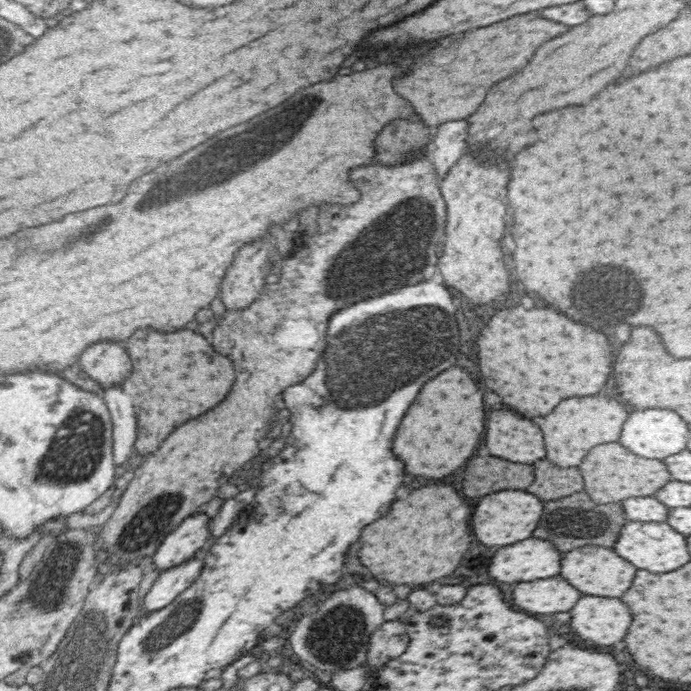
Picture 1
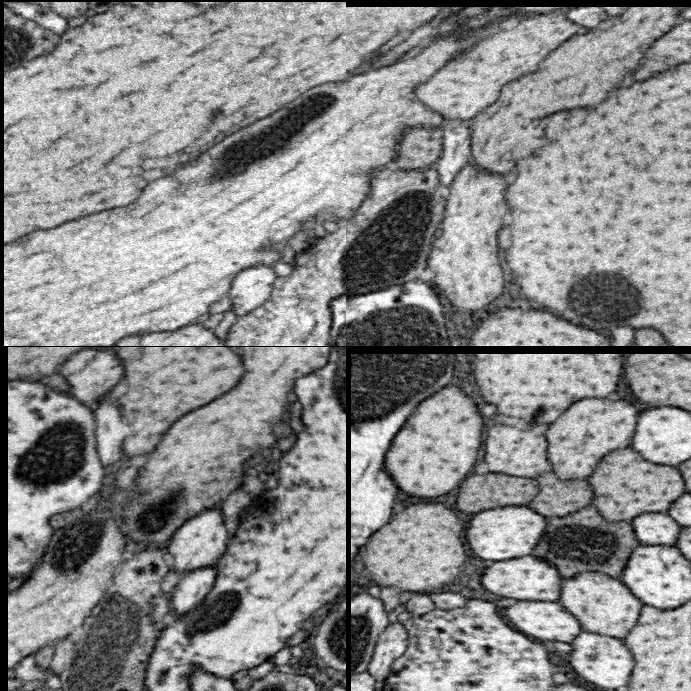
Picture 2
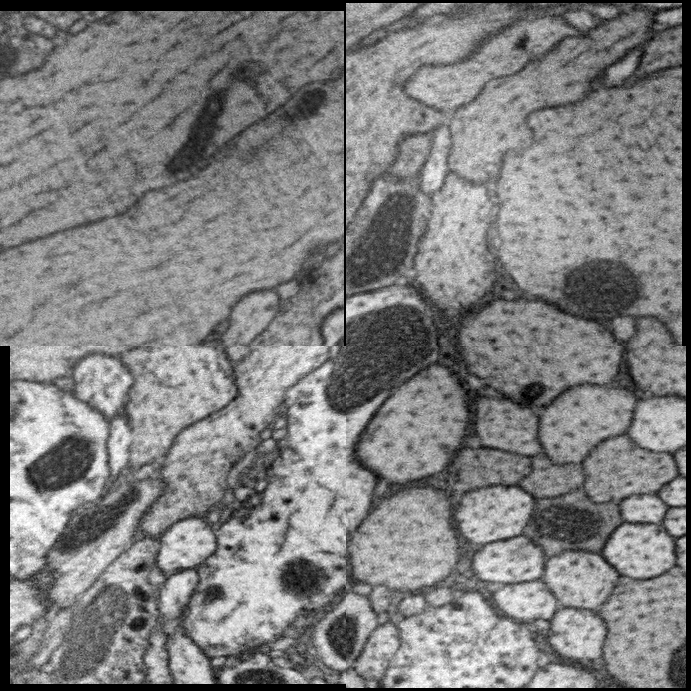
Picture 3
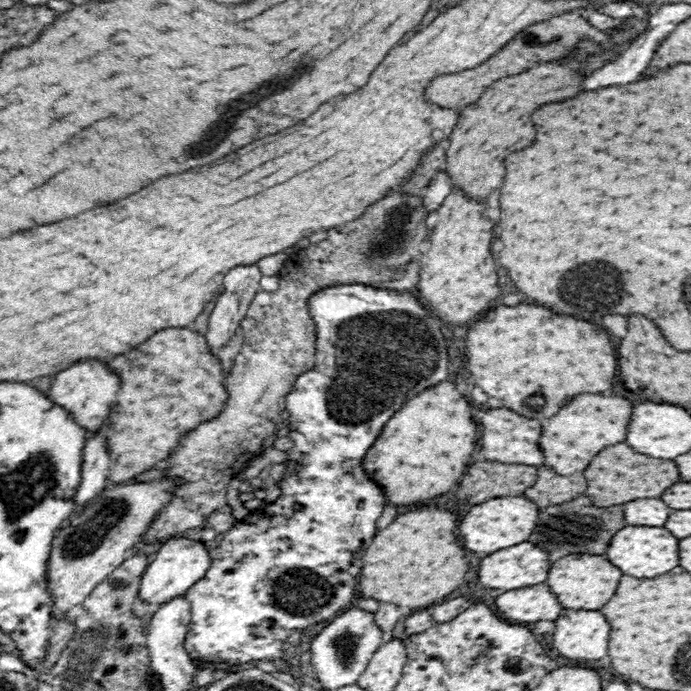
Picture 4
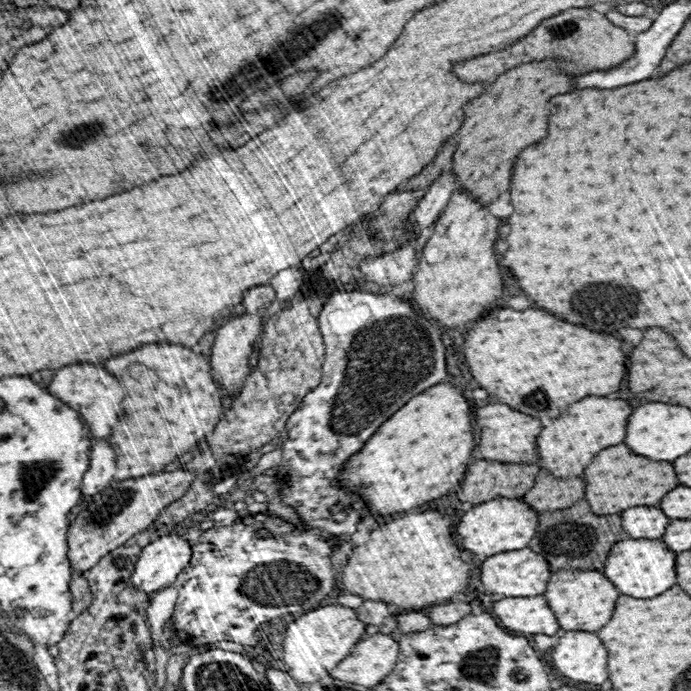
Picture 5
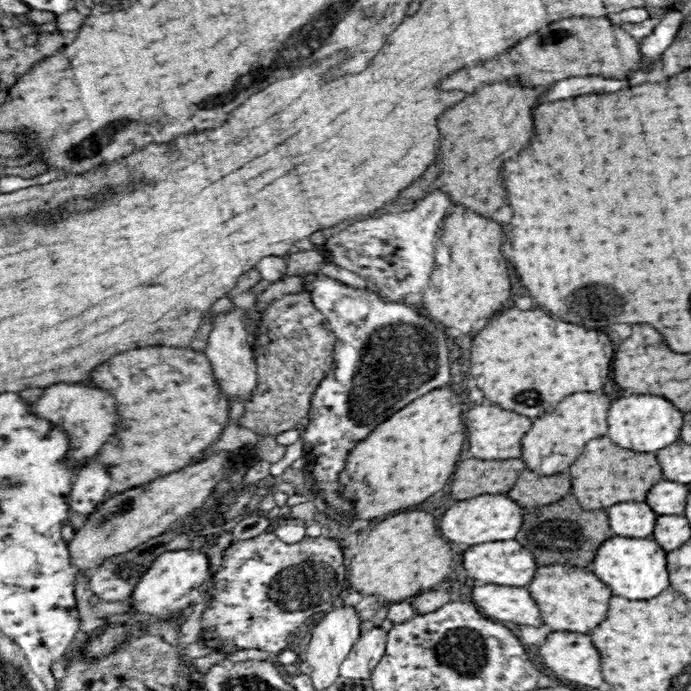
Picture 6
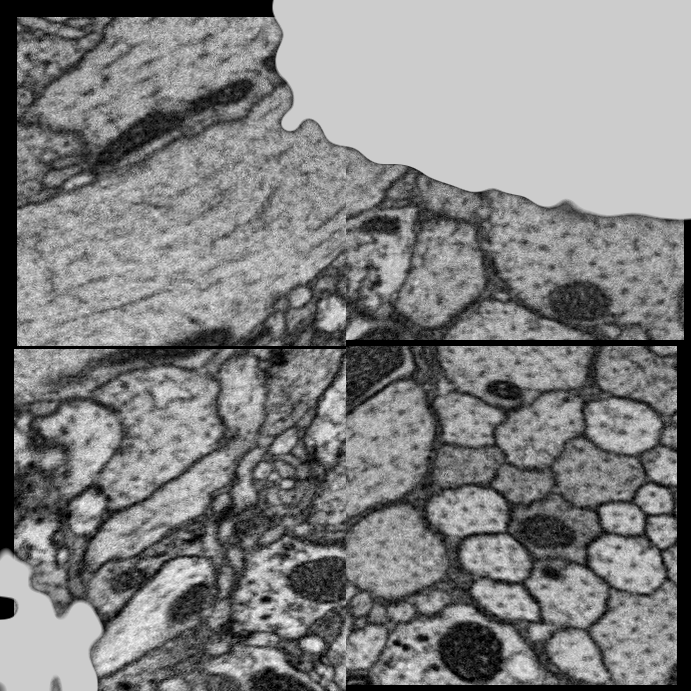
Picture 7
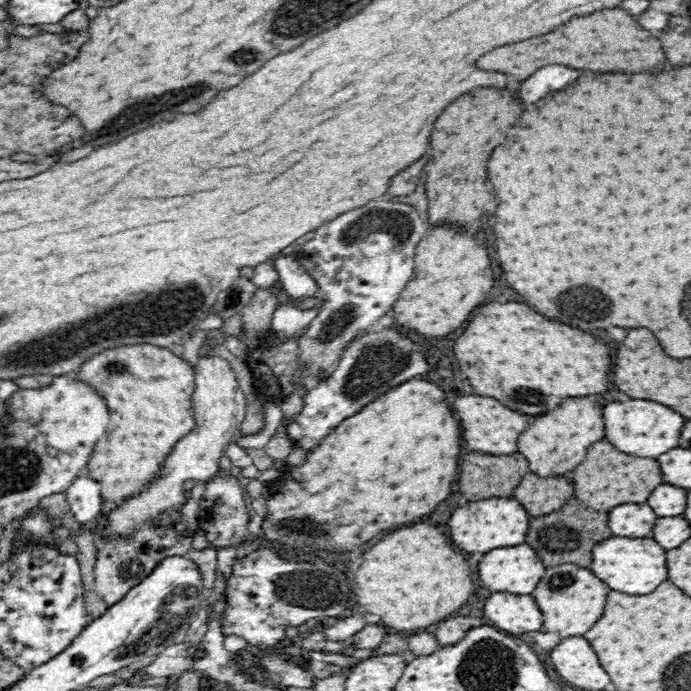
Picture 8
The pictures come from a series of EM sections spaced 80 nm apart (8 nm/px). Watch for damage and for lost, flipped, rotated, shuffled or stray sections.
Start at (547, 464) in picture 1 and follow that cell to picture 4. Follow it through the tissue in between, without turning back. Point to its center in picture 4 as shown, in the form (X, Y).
(551, 490)

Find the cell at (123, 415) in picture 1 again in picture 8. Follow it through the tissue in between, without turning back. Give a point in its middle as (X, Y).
(85, 500)

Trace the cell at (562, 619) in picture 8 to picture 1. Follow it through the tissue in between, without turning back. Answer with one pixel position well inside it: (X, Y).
(597, 570)

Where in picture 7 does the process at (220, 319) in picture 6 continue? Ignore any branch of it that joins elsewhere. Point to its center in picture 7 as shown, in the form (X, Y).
(129, 532)

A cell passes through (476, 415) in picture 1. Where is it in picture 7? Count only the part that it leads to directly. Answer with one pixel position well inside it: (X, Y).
(379, 452)

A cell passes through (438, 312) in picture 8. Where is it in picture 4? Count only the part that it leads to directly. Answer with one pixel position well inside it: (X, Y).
(458, 277)

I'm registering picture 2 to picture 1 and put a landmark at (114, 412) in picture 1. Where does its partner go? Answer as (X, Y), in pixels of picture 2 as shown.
(99, 411)

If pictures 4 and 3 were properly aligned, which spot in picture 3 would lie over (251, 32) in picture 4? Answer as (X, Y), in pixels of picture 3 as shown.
(218, 15)

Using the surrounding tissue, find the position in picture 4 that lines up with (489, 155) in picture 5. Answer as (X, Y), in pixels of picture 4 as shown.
(475, 166)

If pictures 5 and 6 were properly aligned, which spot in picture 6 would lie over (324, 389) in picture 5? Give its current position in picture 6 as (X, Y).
(334, 377)

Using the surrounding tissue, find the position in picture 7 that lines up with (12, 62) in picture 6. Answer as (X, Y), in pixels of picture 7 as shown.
(32, 67)

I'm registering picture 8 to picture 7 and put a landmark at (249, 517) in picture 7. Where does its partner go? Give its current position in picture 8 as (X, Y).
(227, 514)

